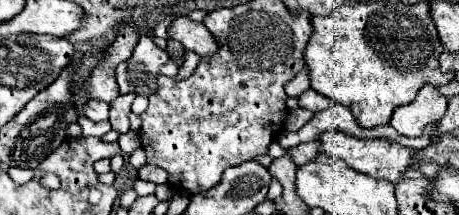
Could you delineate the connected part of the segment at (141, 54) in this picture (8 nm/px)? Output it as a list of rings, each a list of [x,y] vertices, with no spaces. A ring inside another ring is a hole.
[[[141,36],[137,48],[133,50],[131,58],[119,64],[117,68],[117,82],[119,92],[135,92],[149,96],[155,88],[155,80],[159,76],[159,68],[169,60],[167,52],[155,46],[149,36]]]

